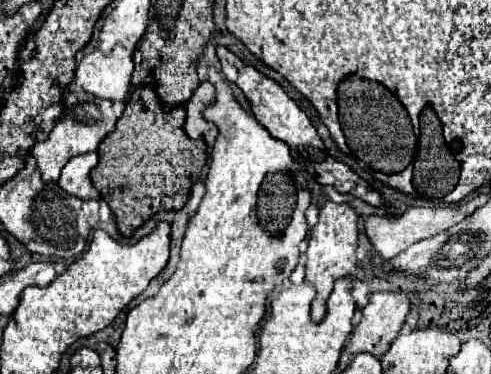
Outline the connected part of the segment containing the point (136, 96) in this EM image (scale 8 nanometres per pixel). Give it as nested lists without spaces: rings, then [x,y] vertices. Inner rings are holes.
[[[143,85],[131,93],[115,131],[101,141],[99,165],[91,171],[91,181],[111,207],[123,237],[131,237],[159,211],[179,211],[207,161],[205,141],[189,139],[183,131],[185,109],[165,111],[153,89],[153,85]]]

